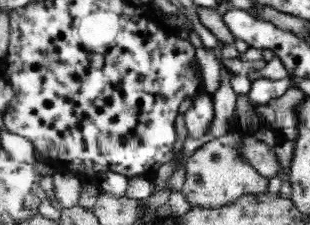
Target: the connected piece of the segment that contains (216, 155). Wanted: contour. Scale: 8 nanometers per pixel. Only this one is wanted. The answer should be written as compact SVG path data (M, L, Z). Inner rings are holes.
M226 133L197 148L186 165L186 182L181 193L192 207L222 208L244 194L266 191L266 177L262 177L240 155L236 155L236 140L242 134Z

